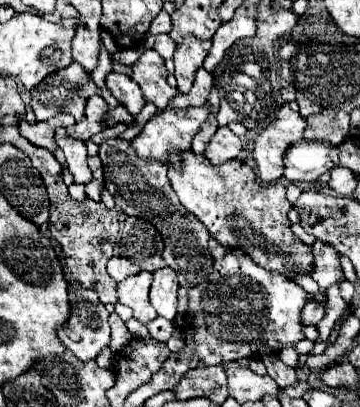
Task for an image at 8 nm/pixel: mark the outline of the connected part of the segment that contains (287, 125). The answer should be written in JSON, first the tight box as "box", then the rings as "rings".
{"box":[254,101,306,183],"rings":[[[290,101],[280,107],[278,117],[262,129],[254,139],[254,161],[258,167],[258,177],[264,183],[272,183],[282,177],[284,163],[282,157],[286,149],[302,139],[306,129],[306,119],[298,113],[296,101]]]}

